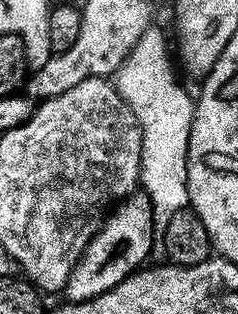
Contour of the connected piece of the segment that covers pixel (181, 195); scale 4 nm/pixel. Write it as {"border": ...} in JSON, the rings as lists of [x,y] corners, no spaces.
{"border":[[[150,24],[143,36],[139,36],[139,40],[131,48],[115,75],[117,91],[137,117],[141,129],[139,186],[149,198],[153,209],[153,229],[157,232],[163,232],[167,228],[167,220],[171,220],[175,212],[189,206],[187,152],[195,98],[177,83],[178,71],[175,69],[174,59],[173,62],[169,59],[169,50],[171,54],[171,46],[170,43],[169,46],[165,43],[164,32],[157,24]]]}

